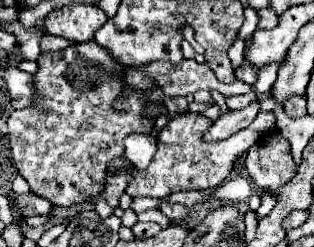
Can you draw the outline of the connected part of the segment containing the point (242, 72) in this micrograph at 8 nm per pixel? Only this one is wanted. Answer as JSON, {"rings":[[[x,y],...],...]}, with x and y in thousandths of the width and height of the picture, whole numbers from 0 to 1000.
{"rings":[[[777,243],[771,267],[758,267],[758,275],[745,283],[752,316],[771,324],[771,332],[783,332],[783,340],[809,340],[809,332],[815,332],[815,291],[822,291],[822,275],[815,275],[815,267],[796,267],[790,243]]]}

